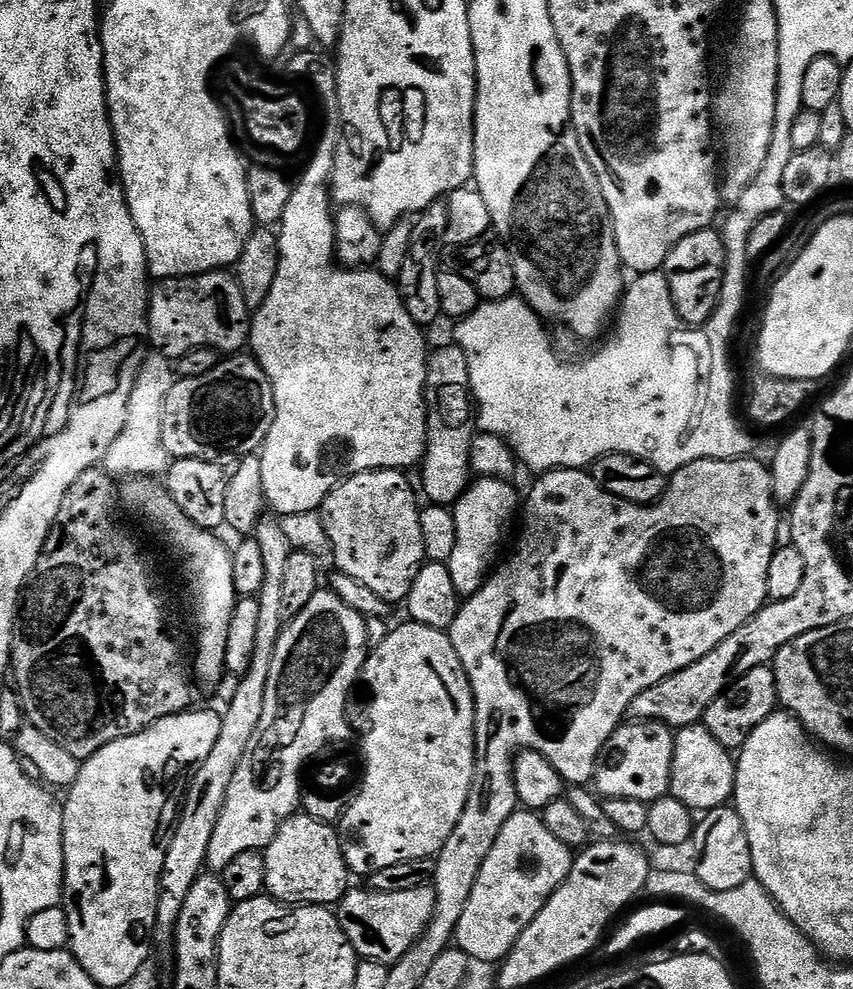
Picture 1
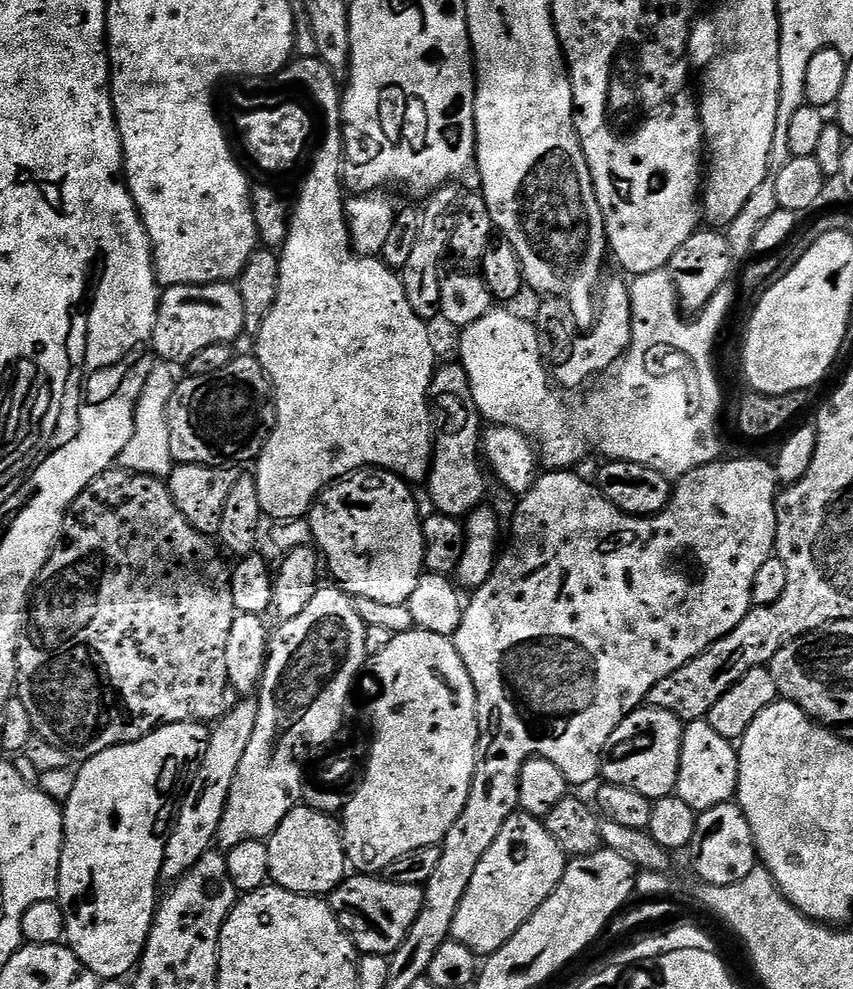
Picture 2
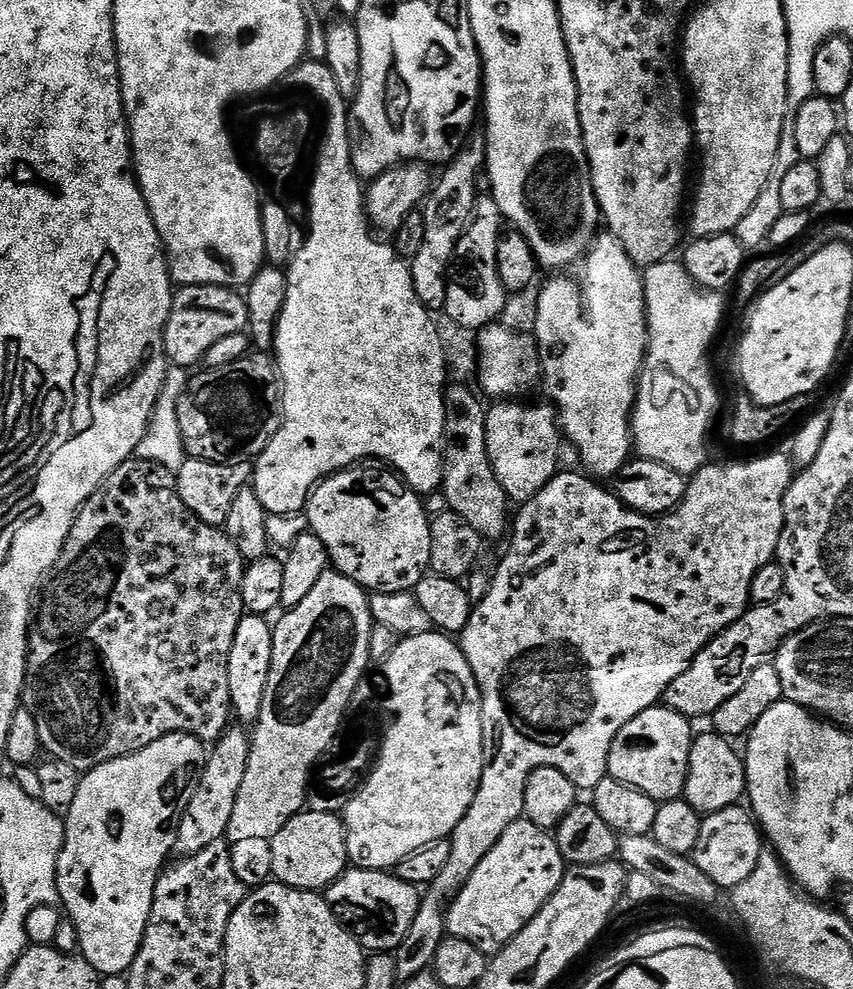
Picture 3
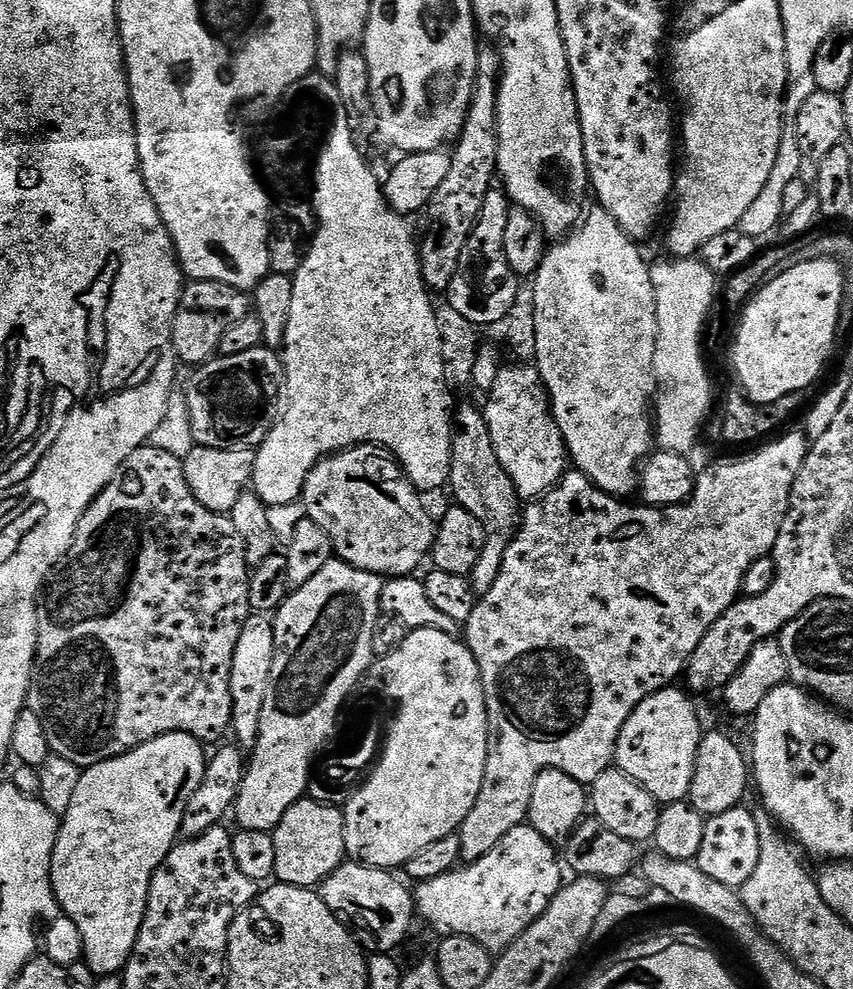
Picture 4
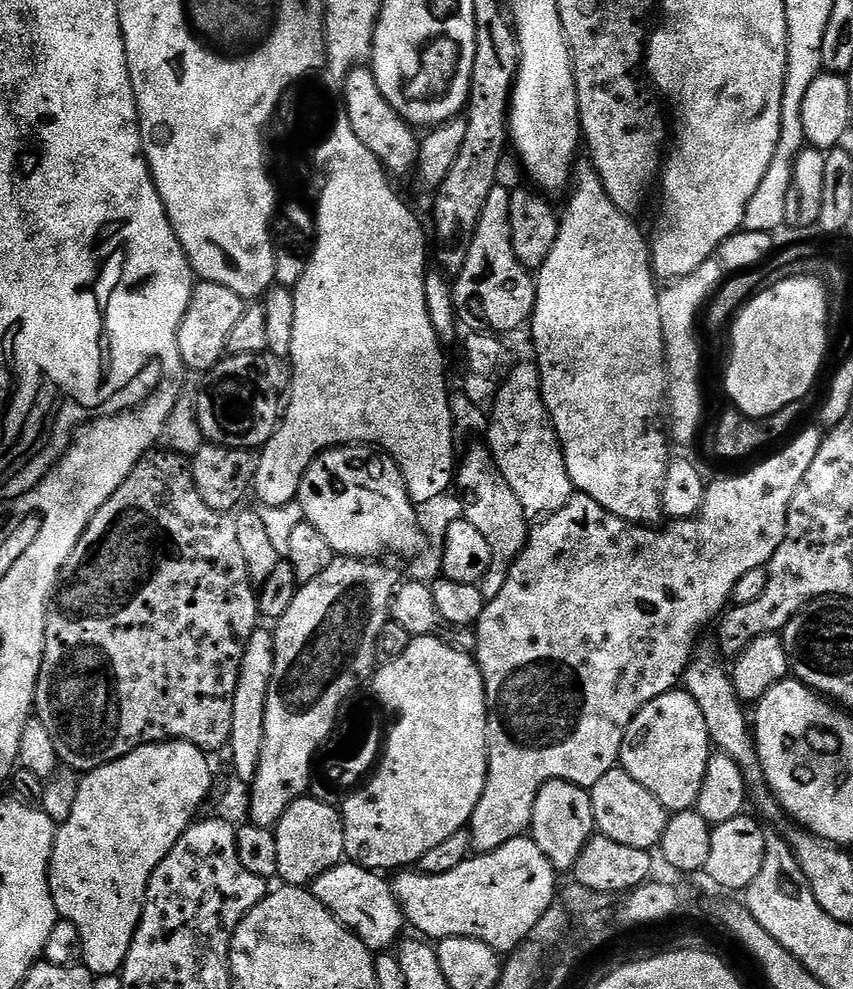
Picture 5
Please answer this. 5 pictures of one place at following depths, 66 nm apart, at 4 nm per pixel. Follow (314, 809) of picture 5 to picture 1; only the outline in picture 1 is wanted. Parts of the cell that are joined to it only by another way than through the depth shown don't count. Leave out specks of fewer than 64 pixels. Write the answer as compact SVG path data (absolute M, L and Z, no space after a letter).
M297 814L285 820L263 849L266 862L264 892L285 906L336 906L349 891L350 873L340 849L340 837L331 824Z

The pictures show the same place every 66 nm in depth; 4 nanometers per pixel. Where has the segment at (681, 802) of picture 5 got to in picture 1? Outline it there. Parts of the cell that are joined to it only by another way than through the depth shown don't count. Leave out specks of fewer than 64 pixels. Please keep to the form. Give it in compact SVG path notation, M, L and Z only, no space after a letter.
M659 720L621 723L596 759L595 791L604 798L634 798L649 805L669 795L670 770L674 758L674 732Z

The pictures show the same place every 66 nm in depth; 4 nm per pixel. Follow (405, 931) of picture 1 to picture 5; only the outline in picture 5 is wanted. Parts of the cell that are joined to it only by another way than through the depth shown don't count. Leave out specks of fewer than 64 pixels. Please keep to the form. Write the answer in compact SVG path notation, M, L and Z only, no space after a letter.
M341 862L323 872L310 885L312 895L328 908L329 914L350 929L374 954L391 949L388 947L401 939L400 931L406 928L404 911L392 893L391 883L380 876L383 875L379 871L364 868L361 864Z

